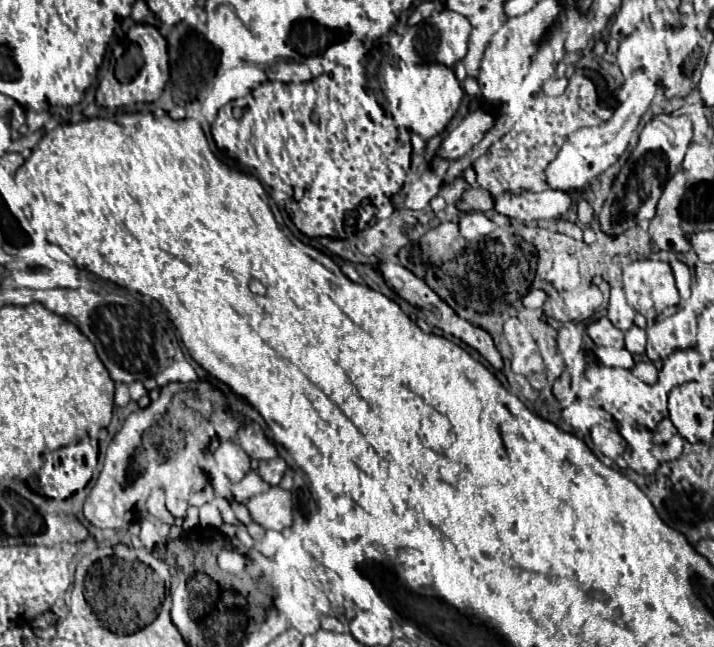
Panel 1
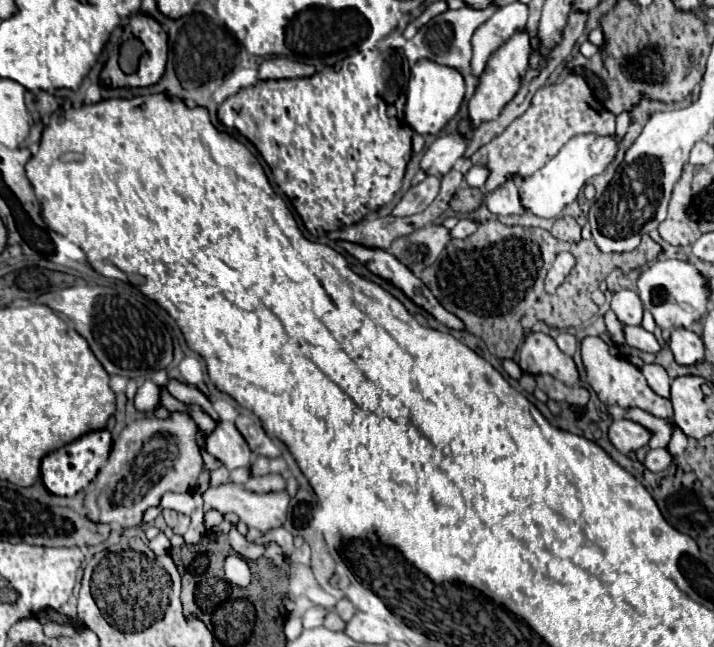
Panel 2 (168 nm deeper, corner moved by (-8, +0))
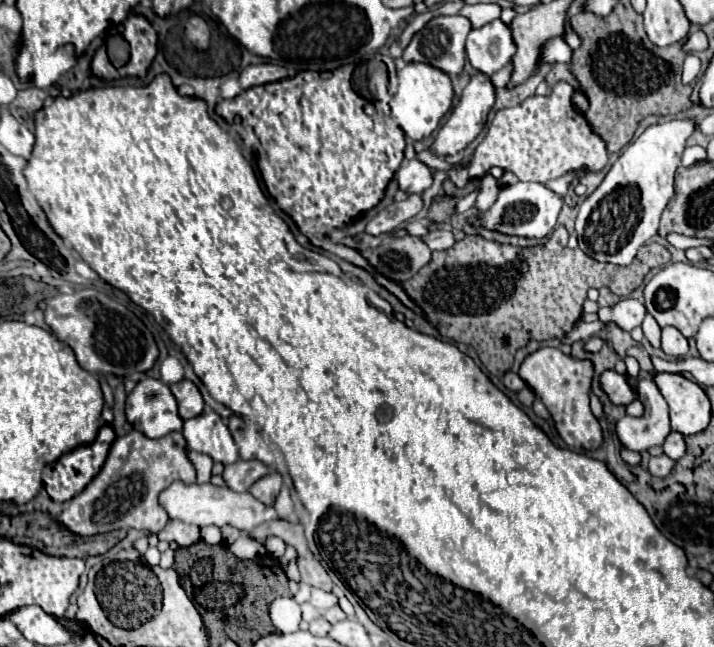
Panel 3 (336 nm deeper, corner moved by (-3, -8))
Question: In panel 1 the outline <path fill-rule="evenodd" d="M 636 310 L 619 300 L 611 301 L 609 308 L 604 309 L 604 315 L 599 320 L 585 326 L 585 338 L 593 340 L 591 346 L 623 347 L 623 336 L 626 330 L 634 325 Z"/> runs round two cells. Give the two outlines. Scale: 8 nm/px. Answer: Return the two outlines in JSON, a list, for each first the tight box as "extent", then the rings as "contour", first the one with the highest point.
[{"extent":[604,300,637,333],"contour":[[[619,300],[611,301],[609,308],[604,309],[604,315],[613,323],[617,329],[622,330],[623,333],[634,325],[634,318],[637,313],[631,306],[627,306],[625,302]]]},{"extent":[584,315,623,347],"contour":[[[605,315],[599,317],[599,320],[592,321],[584,329],[585,338],[593,340],[590,343],[591,346],[604,345],[606,347],[615,346],[623,347],[623,336],[622,330],[617,329],[613,326]]]}]

